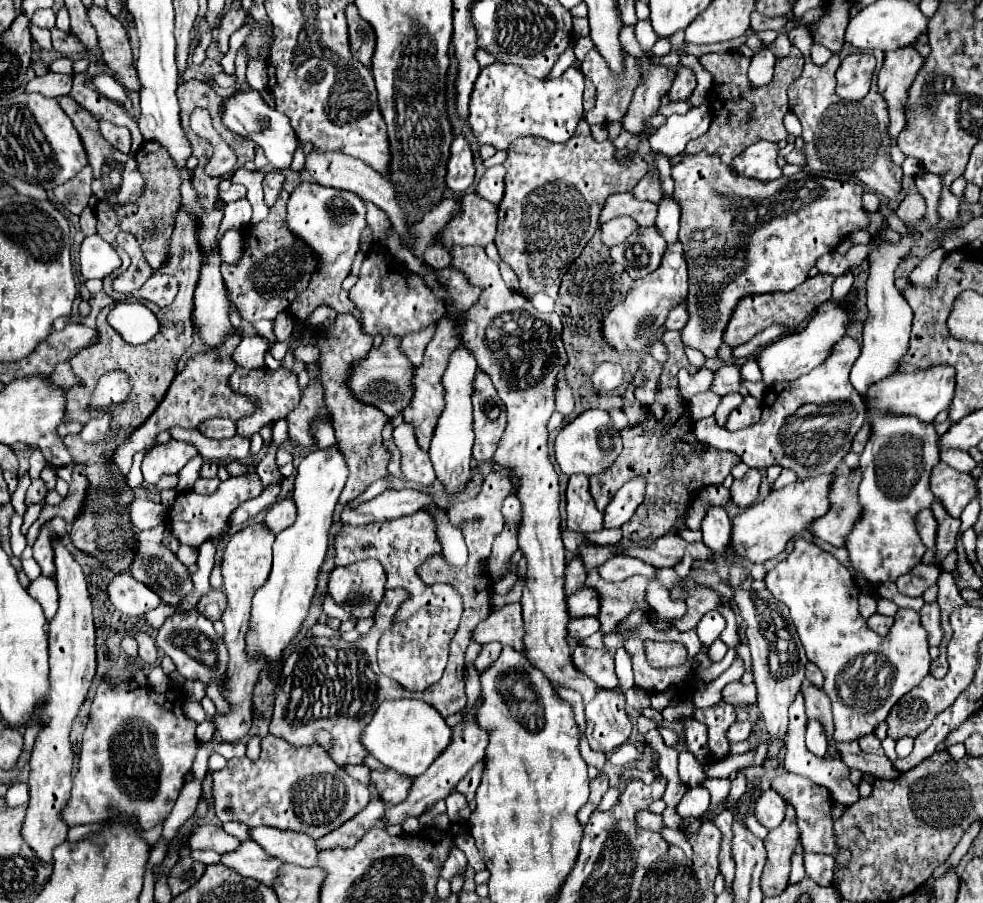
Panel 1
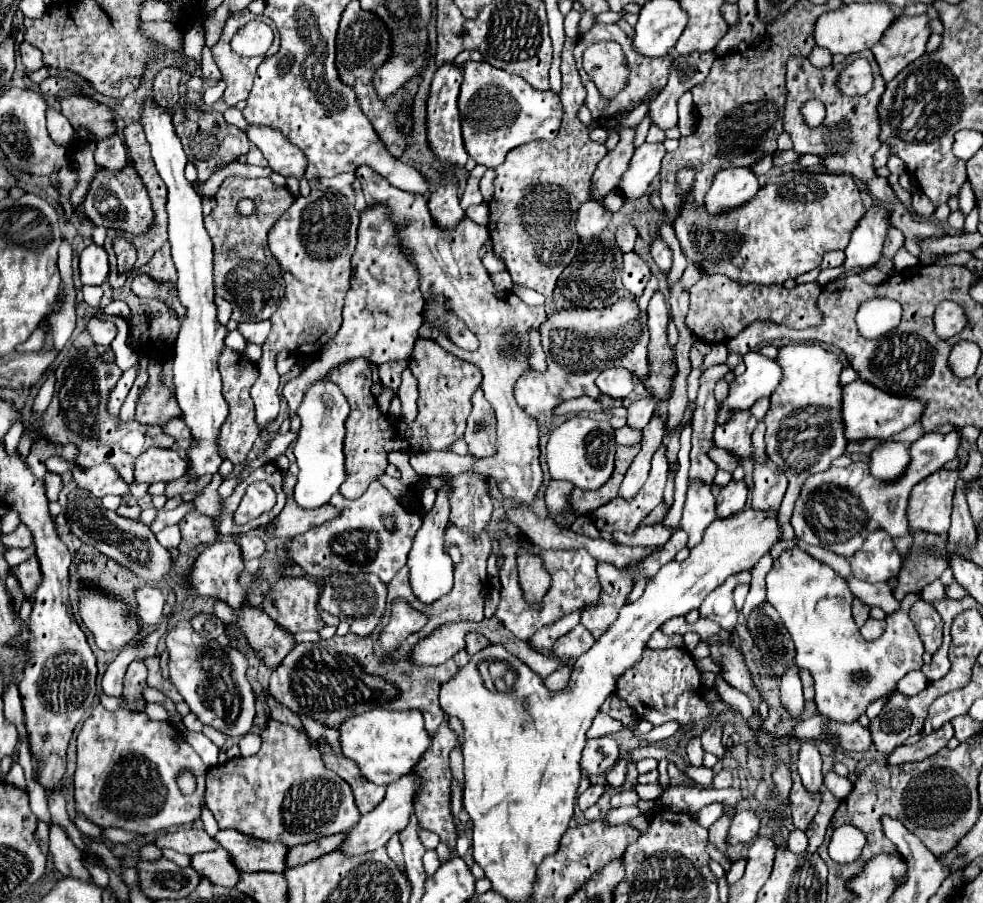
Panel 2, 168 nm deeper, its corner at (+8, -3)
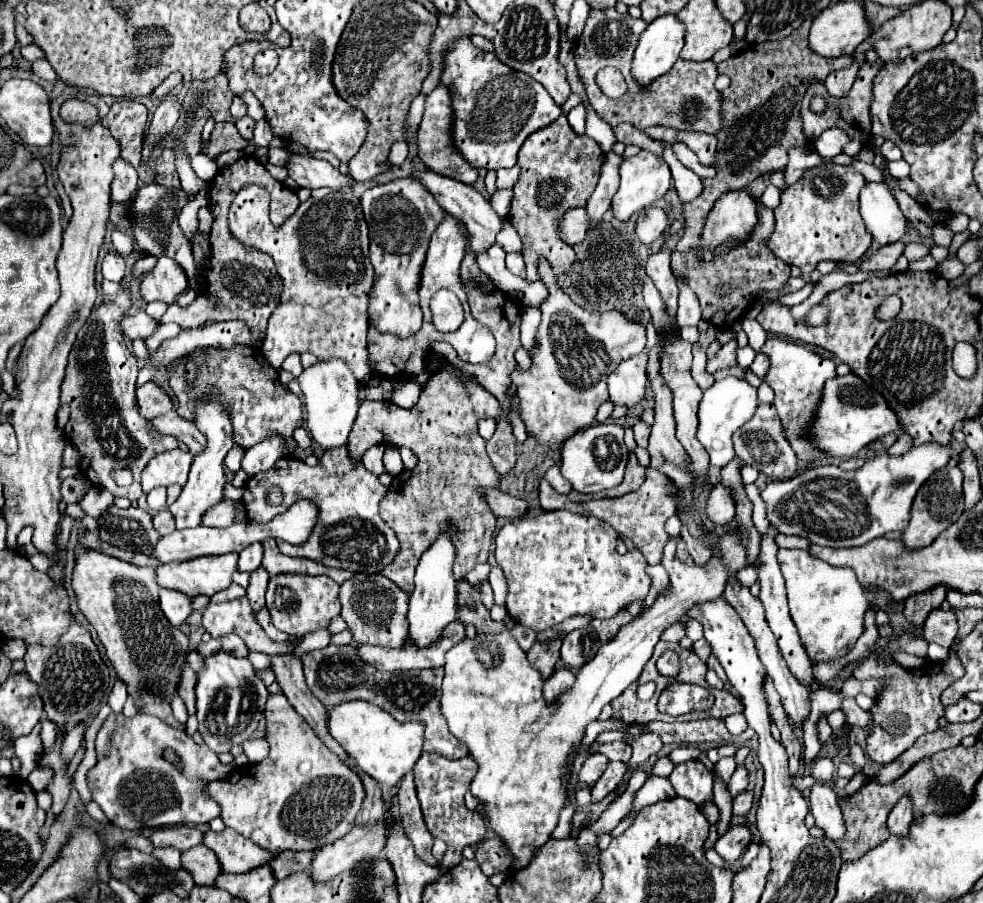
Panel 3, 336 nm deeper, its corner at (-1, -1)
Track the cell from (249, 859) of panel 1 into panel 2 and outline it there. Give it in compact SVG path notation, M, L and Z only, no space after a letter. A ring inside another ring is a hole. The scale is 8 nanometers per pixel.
M219 847L207 853L193 855L191 867L199 873L199 877L205 877L215 885L235 887L235 881L239 881L239 871L231 865L231 859Z

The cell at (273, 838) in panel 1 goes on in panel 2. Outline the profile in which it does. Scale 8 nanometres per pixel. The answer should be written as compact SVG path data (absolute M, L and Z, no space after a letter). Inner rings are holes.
M221 829L215 835L219 847L229 853L231 863L239 871L285 871L285 853L287 847L281 843L263 843L253 837L243 837L233 829Z

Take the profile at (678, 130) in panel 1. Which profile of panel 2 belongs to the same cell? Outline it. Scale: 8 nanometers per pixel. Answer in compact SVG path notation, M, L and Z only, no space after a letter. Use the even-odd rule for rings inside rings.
M643 143L635 149L629 169L623 173L617 191L625 199L639 199L649 193L649 185L661 171L661 159L665 155L665 147L661 143Z

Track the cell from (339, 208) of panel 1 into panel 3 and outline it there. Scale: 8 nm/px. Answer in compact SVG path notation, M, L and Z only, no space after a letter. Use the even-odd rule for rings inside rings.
M246 185L244 191L236 195L230 207L230 231L234 237L240 237L242 243L250 247L258 247L274 257L278 275L284 279L284 291L280 295L280 303L274 309L268 321L268 333L262 343L262 353L268 363L280 371L282 361L290 353L314 353L318 359L344 359L356 379L370 381L372 367L368 363L368 291L374 283L374 269L368 259L368 225L362 213L360 199L352 191L334 191L324 199L316 201L310 197L300 203L296 213L284 221L280 227L272 227L269 218L270 194L257 185Z

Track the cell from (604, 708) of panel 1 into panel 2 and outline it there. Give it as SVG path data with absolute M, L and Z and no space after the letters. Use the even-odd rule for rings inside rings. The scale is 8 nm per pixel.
M609 737L599 739L587 739L587 745L583 749L581 757L581 769L589 777L601 777L615 765L619 759L619 747Z

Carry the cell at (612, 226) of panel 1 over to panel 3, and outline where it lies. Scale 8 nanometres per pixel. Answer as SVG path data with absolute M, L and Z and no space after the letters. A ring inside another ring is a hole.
M648 207L640 211L636 221L636 235L642 243L652 245L668 227L668 215L660 207Z

